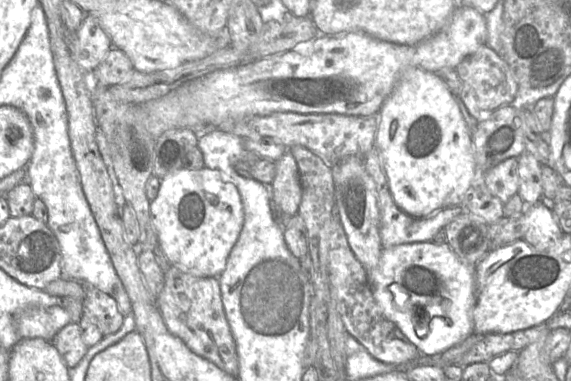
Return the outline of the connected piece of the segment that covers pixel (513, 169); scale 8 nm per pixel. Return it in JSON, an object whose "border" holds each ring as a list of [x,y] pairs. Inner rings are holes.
{"border":[[[507,158],[484,172],[482,182],[492,196],[507,202],[518,194],[518,158]]]}

